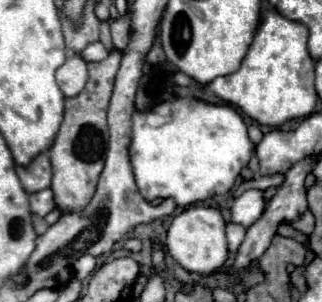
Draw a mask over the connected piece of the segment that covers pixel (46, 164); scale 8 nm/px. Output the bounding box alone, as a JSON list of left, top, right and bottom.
[16,152,52,194]

